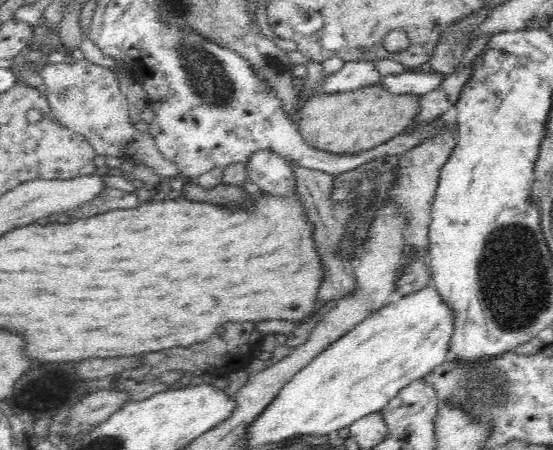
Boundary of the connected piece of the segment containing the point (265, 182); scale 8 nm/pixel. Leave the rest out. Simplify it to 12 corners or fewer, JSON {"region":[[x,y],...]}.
{"region":[[271,150],[252,154],[248,180],[274,196],[297,194],[290,163]]}

